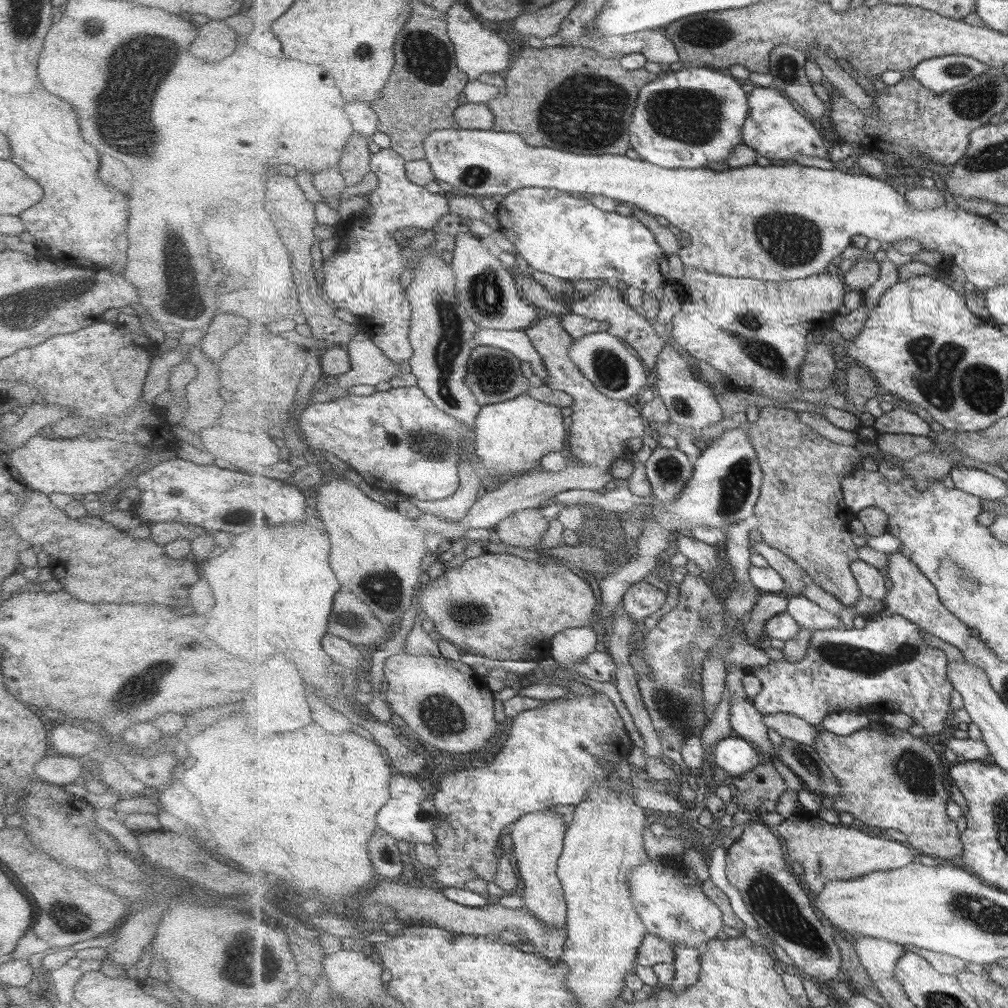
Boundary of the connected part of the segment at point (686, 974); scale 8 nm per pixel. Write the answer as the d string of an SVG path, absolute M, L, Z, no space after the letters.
M677 943L673 945L675 951L674 965L676 966L675 980L671 984L674 993L683 992L700 979L703 964L703 952L698 948Z

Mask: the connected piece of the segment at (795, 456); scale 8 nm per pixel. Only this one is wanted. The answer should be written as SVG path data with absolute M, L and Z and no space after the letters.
M730 389L716 396L724 417L719 424L704 428L697 448L705 450L708 438L719 438L734 426L749 433L760 456L764 472L760 499L755 514L757 530L769 546L782 550L808 573L812 582L836 596L845 606L861 598L861 589L852 571L852 562L860 559L860 548L853 542L851 520L855 513L845 502L844 480L848 471L862 464L864 457L855 445L844 446L830 442L807 426L797 412L766 406L759 410L758 420L748 423L747 406L757 406L757 396L747 390Z

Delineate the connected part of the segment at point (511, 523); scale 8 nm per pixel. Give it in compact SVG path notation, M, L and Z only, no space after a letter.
M539 507L516 510L496 526L494 538L504 545L541 552L536 548L541 544L549 526L551 522L541 514Z

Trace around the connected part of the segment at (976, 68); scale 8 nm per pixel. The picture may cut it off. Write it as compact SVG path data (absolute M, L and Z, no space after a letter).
M951 55L920 62L913 76L929 91L937 95L980 78L990 69L988 64L972 56Z

